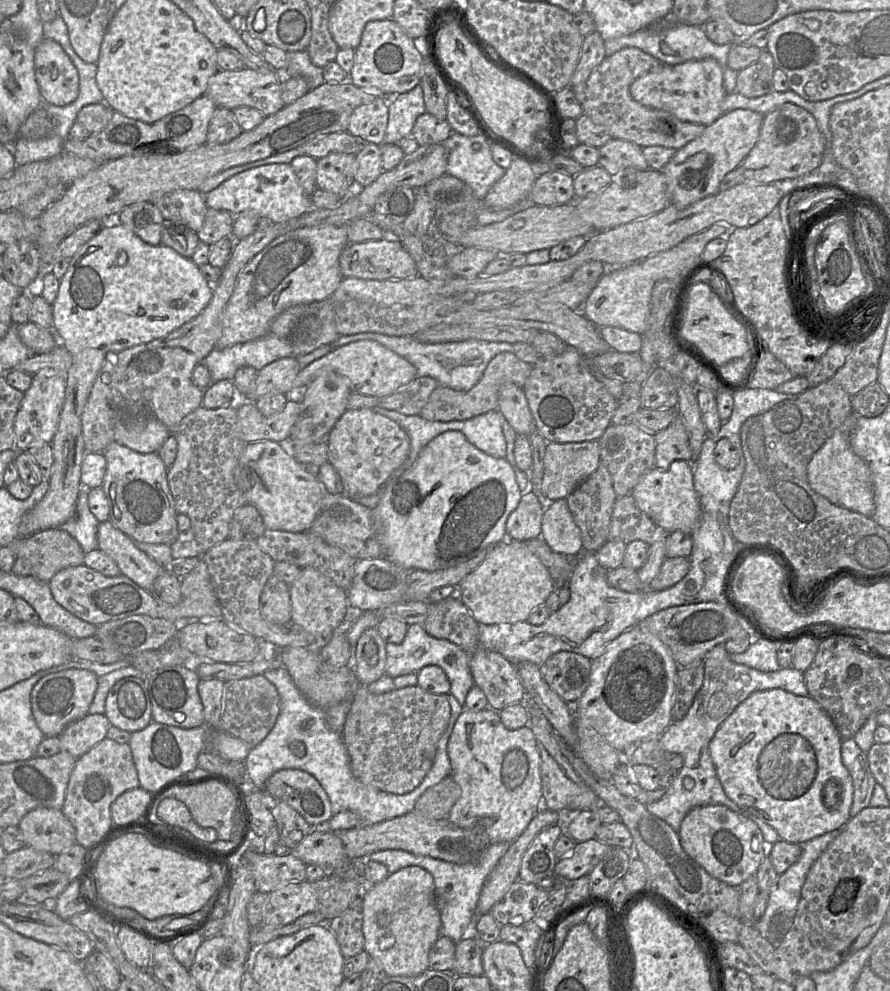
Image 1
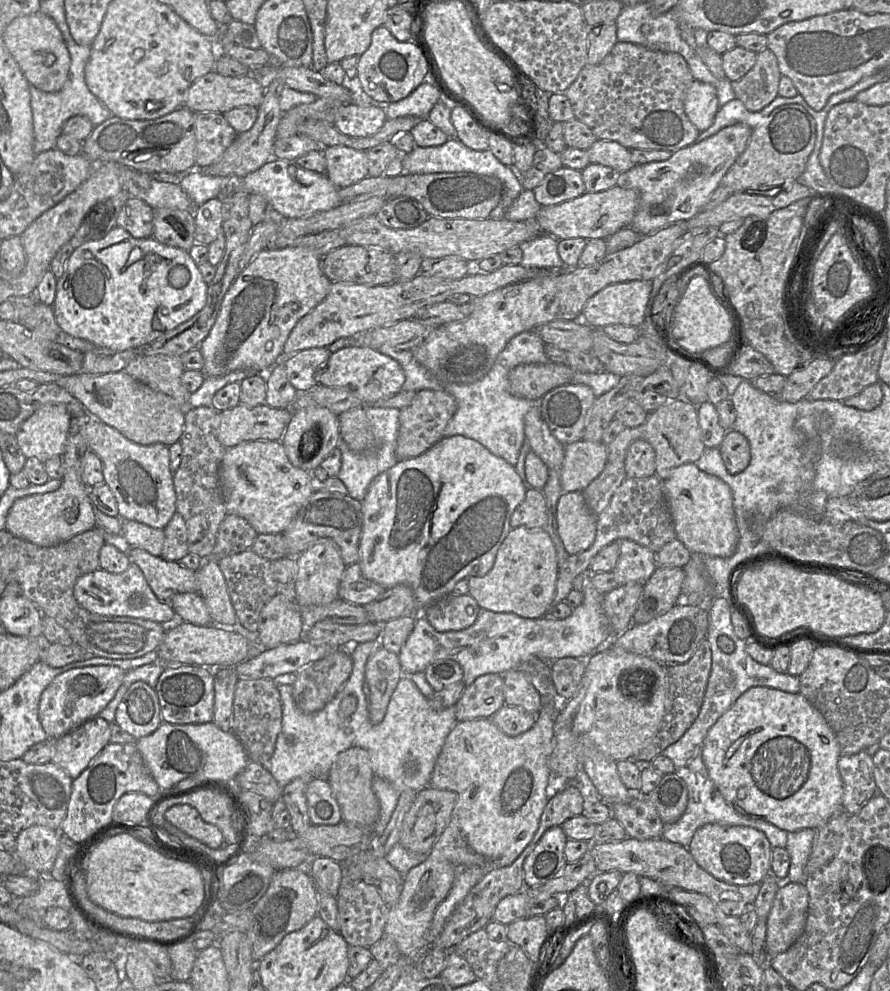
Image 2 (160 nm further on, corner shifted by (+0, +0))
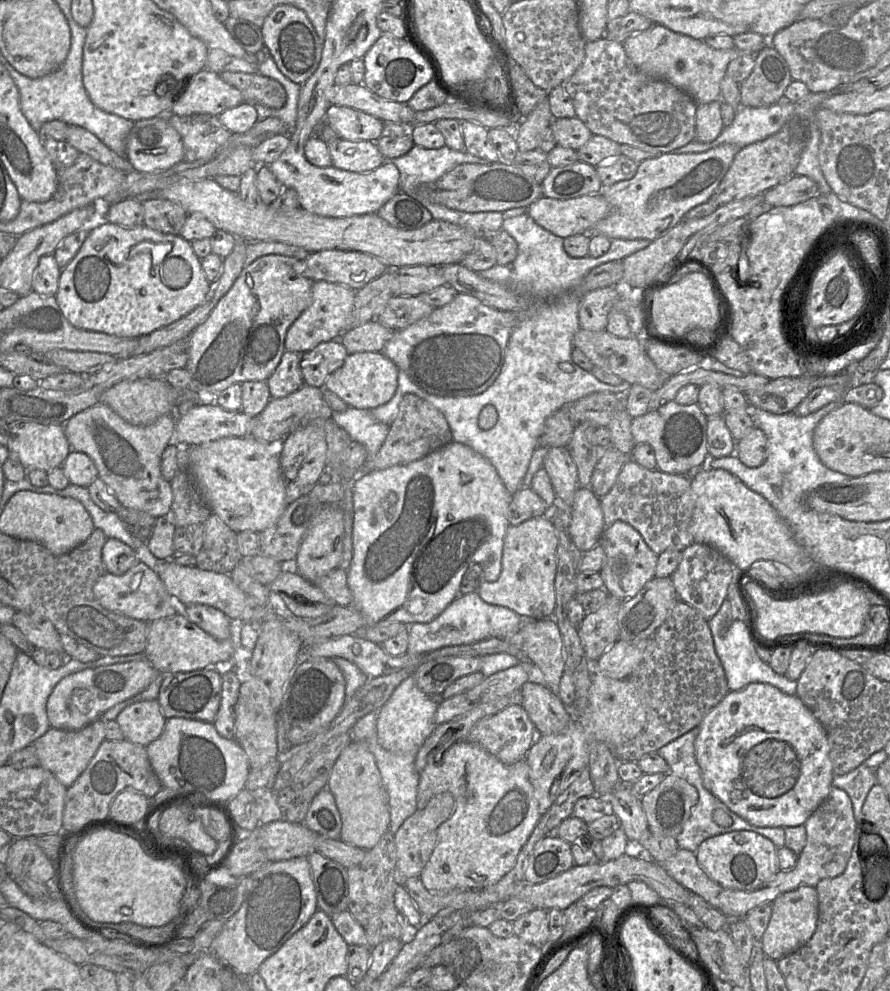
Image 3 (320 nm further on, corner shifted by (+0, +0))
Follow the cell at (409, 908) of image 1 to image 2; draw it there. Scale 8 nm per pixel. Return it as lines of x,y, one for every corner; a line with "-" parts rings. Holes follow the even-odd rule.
554,702
554,703
546,703
543,704
540,711
536,715
535,722
533,726
527,730
526,732
515,736
510,737
504,734
492,721
490,718
477,718
465,721
457,721
450,733
447,735
445,742
441,748
441,751
438,755
438,758
435,762
434,769
431,775
429,786
437,788
437,789
444,789
444,790
451,790
457,794
457,800
455,806
452,810
450,820
441,833
441,835
436,840
435,844
433,845
431,851
426,855
426,858
423,862
418,864
417,866
411,868
405,875
403,882
401,884
401,894
400,897
395,905
390,907
389,916
385,925
384,934
392,937
396,942
396,945
401,953
401,955
411,960
414,964
417,964
422,959
423,955
426,951
432,947
426,945
425,943
425,933
429,929
434,913
440,903
447,897
454,878
455,878
455,868
459,865
466,865
472,866
476,865
482,868
485,872
489,872
490,870
501,868
512,864
517,857
522,853
525,847
530,843
532,840
535,832
538,829
539,822
543,810
552,796
552,788
551,788
551,771
548,765
548,760
550,754
553,749
553,728
555,723
555,718
558,712
562,709
563,702

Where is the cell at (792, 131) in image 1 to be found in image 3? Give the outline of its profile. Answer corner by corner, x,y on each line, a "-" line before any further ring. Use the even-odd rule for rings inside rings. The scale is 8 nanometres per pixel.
791,116
779,131
769,137
741,147
733,158
726,174
714,190
711,200
718,206
747,196
763,194
794,174
801,154
810,139
808,120

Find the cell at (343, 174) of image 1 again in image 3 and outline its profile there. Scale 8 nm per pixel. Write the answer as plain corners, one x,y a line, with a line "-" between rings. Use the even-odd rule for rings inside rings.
337,138
328,143
333,166
357,173
371,172
385,163
376,142

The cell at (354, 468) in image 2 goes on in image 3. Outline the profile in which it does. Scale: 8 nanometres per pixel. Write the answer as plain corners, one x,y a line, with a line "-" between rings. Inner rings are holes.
348,407
344,412
333,411
331,417
347,432
352,442
359,443
366,449
366,465
376,457
390,429
390,425
378,421
371,410

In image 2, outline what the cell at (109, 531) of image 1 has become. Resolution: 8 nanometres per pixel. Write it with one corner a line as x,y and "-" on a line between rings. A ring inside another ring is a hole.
136,547
129,549
128,556
131,563
139,566
159,600
169,602
175,594
198,591
196,572
179,562
167,561

